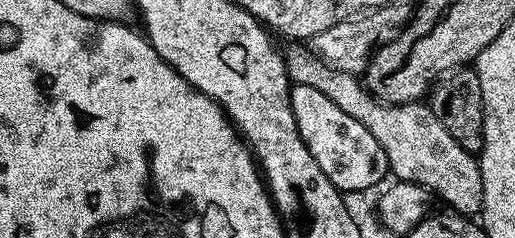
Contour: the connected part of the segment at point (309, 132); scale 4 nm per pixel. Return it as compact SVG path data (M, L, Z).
M293 85L290 104L294 108L298 132L302 140L306 140L306 148L310 148L310 156L318 160L318 168L326 172L330 184L340 191L368 190L389 173L386 152L380 150L378 140L374 140L374 136L370 136L367 128L358 124L354 116L346 116L330 96L322 96L318 88Z

